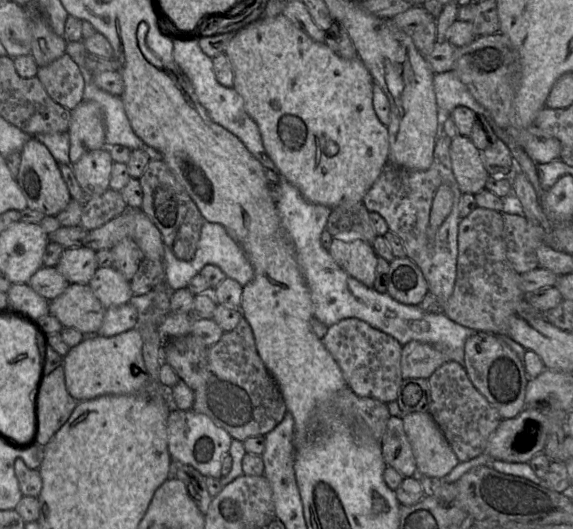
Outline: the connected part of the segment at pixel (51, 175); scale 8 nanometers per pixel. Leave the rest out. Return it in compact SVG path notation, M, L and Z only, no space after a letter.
M32 136L23 146L21 162L16 182L24 195L27 207L40 211L45 215L56 216L72 199L68 187L62 177L58 163L47 149L35 136Z

